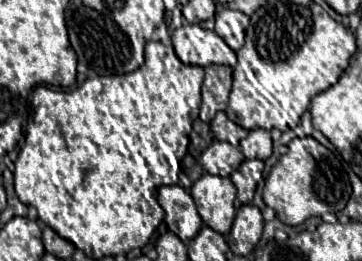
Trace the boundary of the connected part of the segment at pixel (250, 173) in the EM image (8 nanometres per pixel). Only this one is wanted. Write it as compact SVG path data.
M258 159L245 160L236 173L232 173L232 181L238 189L236 195L236 205L246 205L252 203L252 197L255 195L257 184L263 178L262 172L264 162Z

